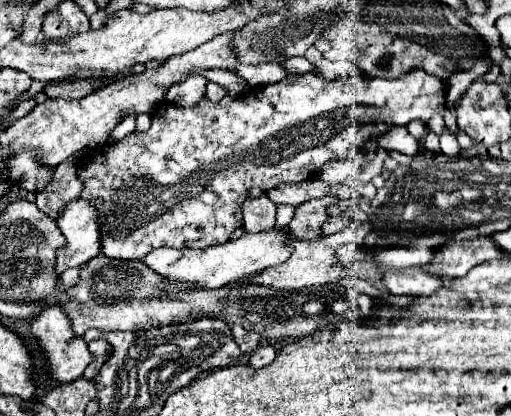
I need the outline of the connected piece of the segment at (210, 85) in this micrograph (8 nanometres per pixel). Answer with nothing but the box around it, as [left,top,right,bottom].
[206,82,227,103]

